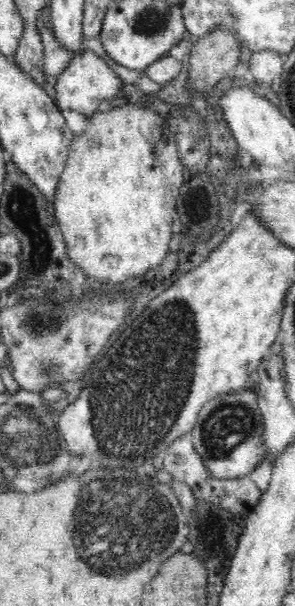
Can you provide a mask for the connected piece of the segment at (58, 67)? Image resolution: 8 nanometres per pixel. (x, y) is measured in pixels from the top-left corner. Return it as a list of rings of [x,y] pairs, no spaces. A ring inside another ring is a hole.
[[[38,16],[38,32],[42,37],[43,44],[43,65],[42,67],[43,75],[45,76],[45,81],[48,85],[48,80],[50,78],[57,79],[57,77],[70,65],[70,61],[74,59],[74,51],[69,51],[65,45],[59,43],[55,37],[52,35],[50,28],[44,25],[43,20]]]

